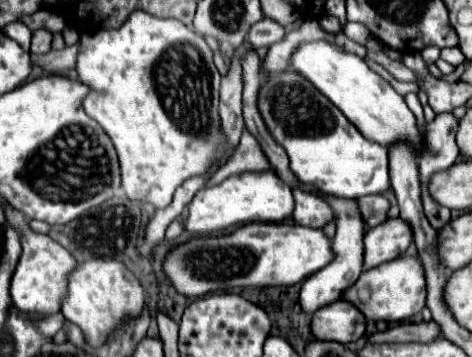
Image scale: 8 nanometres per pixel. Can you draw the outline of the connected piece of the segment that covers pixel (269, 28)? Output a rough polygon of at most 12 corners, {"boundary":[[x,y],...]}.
{"boundary":[[270,18],[256,22],[246,44],[270,46],[284,36],[284,28]]}

